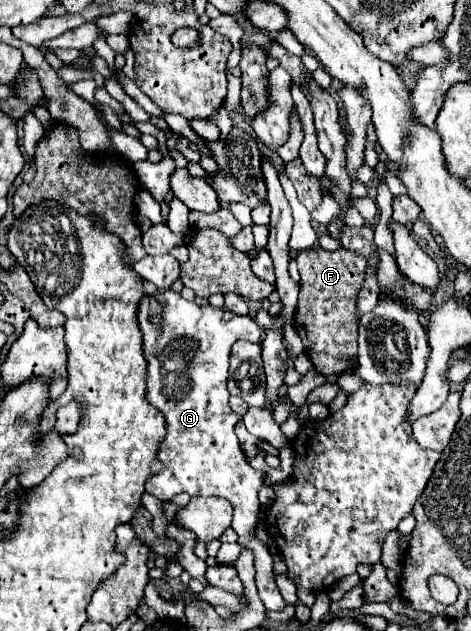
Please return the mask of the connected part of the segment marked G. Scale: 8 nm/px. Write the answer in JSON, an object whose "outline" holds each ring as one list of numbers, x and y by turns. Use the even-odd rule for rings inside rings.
{"outline":[[160,289,156,295,144,295,136,317,144,337,144,359,148,363,146,397,150,405,164,415,168,429,168,435,156,453,164,467,158,475,146,481,145,492,162,501,170,501,178,493,228,499,234,507,232,529,240,535,238,543,254,551,258,595,266,609,282,611,286,601,272,577,272,555,254,537,256,513,260,509,258,491,266,485,266,473,252,469,240,447,234,433,240,417,230,409,230,393,226,387,230,347,238,339,254,343,262,341,262,327,248,315,240,317,228,309,216,309,212,305,200,307,194,301,186,301,172,289],[176,339,182,341,182,351,174,349]]}

